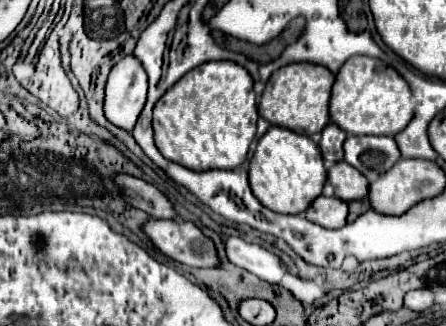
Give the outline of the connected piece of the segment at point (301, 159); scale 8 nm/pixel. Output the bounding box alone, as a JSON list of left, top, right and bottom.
[250,127,326,213]

